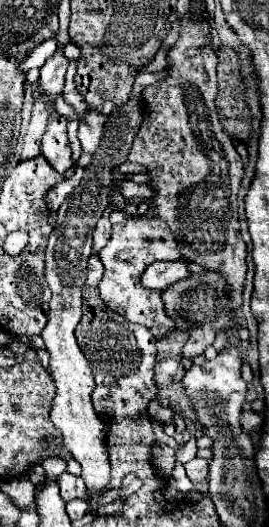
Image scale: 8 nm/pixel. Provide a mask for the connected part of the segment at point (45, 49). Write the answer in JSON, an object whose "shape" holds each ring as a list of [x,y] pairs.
{"shape":[[[46,39],[44,43],[40,43],[38,47],[32,49],[32,53],[18,65],[20,73],[28,73],[30,69],[40,69],[48,57],[52,57],[52,53],[56,51],[56,41],[54,39]]]}

